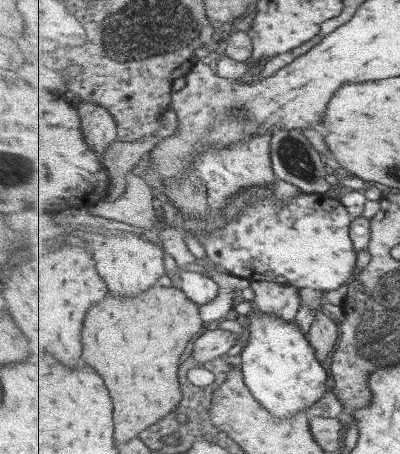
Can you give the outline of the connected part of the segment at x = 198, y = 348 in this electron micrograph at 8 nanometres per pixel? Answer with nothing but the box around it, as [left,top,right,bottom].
[192,329,238,363]

